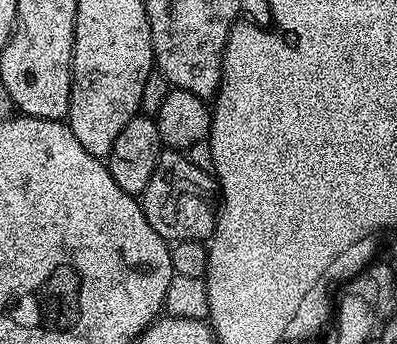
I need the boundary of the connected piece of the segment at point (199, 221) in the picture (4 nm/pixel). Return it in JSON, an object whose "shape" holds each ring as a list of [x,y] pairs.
{"shape":[[[161,150],[150,185],[146,185],[142,196],[142,206],[150,225],[154,225],[158,234],[173,244],[208,241],[216,232],[217,180],[198,164],[191,163],[188,157],[182,151]]]}

